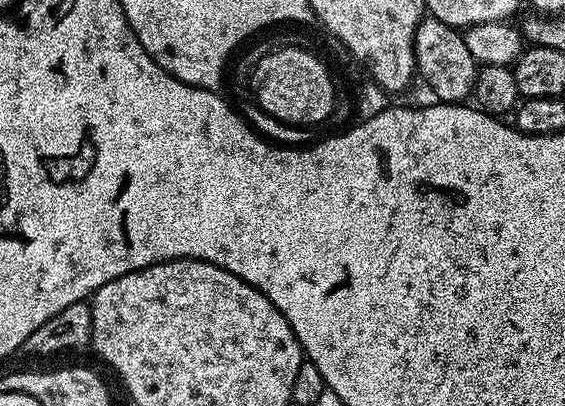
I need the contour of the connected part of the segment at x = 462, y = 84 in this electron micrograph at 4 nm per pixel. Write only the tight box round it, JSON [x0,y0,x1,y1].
[414,16,478,104]

